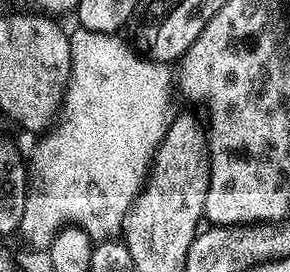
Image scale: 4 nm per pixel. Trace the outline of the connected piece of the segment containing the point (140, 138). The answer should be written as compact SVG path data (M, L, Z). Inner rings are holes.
M76 27L74 31L75 33L72 31L69 36L71 42L71 77L67 83L67 92L63 96L57 119L36 139L40 140L36 142L35 149L29 152L29 187L25 198L27 236L47 236L47 232L51 232L51 228L55 229L55 224L59 224L59 220L79 220L76 227L83 228L85 234L91 237L92 241L102 242L120 235L123 220L142 191L151 169L155 150L167 132L169 117L173 112L171 109L173 72L168 65L161 64L157 60L148 60L146 56L136 51L128 41L127 45L125 41L118 40L120 38L118 35L110 32L94 32L81 27ZM31 216L35 216L35 220L39 220L39 224L31 224Z

